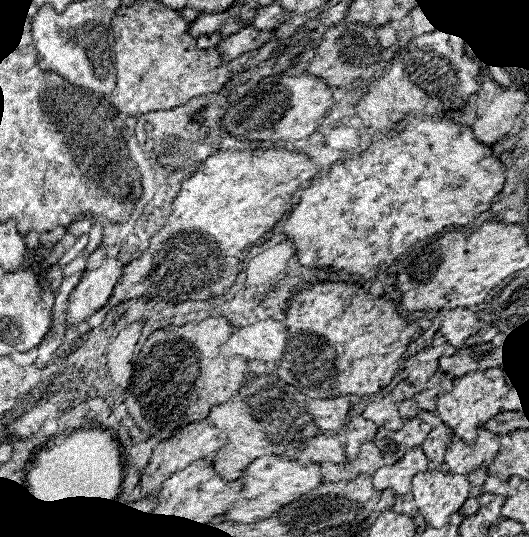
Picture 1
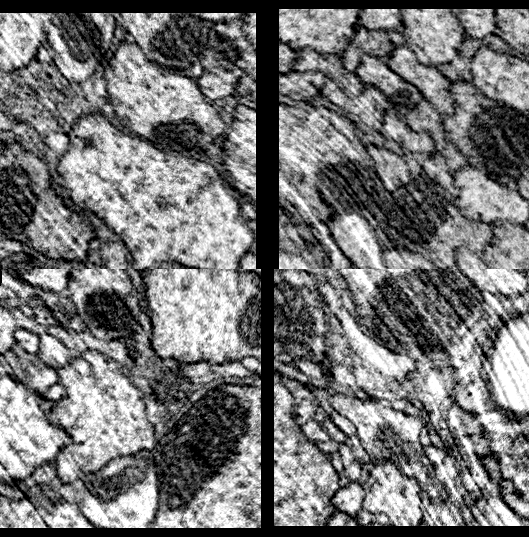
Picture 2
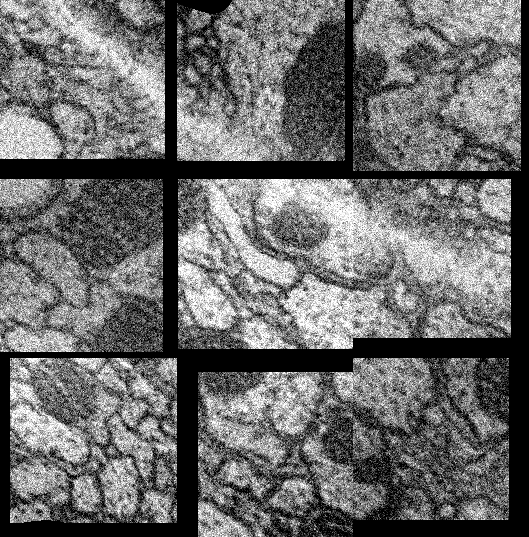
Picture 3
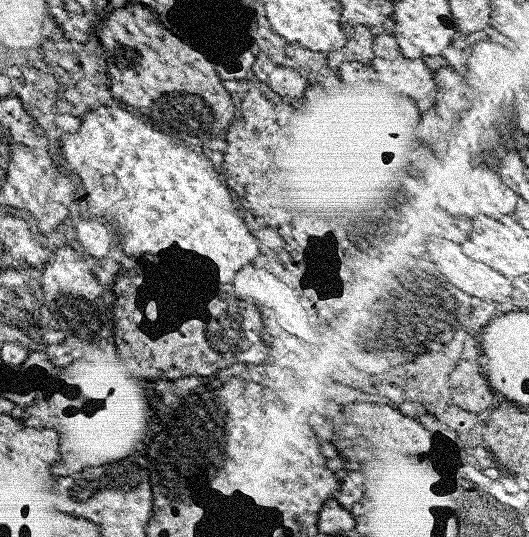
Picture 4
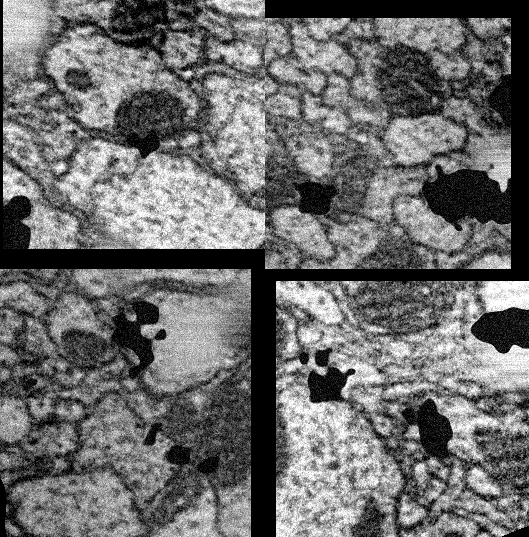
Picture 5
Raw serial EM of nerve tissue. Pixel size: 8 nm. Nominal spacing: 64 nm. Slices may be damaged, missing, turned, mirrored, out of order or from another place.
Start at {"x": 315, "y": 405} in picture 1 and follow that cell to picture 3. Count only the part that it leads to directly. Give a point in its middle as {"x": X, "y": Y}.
{"x": 171, "y": 365}

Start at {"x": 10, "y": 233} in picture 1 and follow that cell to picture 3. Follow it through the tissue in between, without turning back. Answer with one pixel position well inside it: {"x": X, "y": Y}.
{"x": 197, "y": 16}

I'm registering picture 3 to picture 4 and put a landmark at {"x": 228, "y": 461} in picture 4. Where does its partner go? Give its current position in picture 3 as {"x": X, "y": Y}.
{"x": 289, "y": 76}

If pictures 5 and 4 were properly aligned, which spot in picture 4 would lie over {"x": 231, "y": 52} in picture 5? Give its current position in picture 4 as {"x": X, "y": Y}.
{"x": 277, "y": 75}

